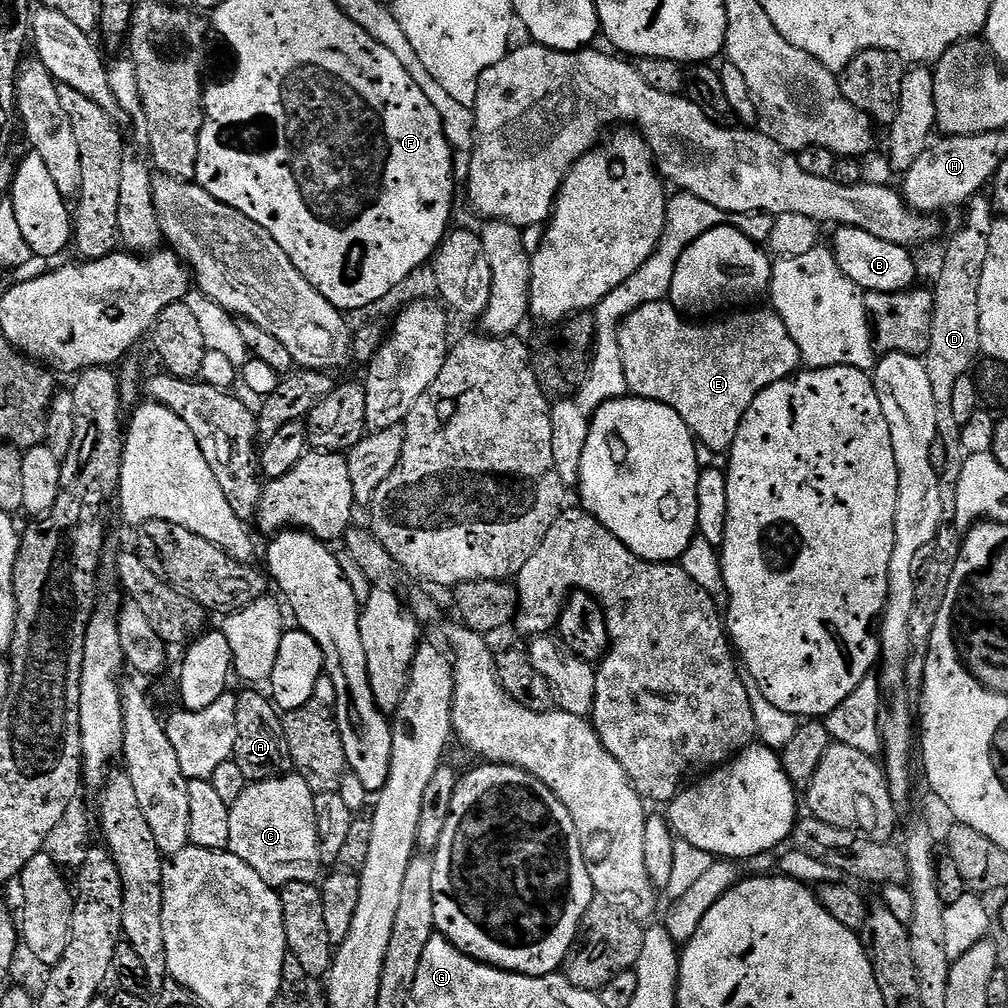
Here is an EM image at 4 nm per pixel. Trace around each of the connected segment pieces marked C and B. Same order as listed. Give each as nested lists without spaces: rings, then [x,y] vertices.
[[[295,774],[272,776],[269,780],[254,780],[242,790],[238,802],[230,805],[230,842],[227,851],[233,852],[262,882],[277,890],[290,882],[306,882],[316,884],[322,876],[320,862],[320,835],[318,834],[318,818],[314,814],[316,793],[306,786],[302,777]]]
[[[837,227],[833,232],[836,233],[830,247],[842,274],[864,292],[898,292],[911,289],[917,283],[916,264],[905,245],[882,242],[882,238],[874,238],[874,234],[866,234],[866,230],[857,228]]]

